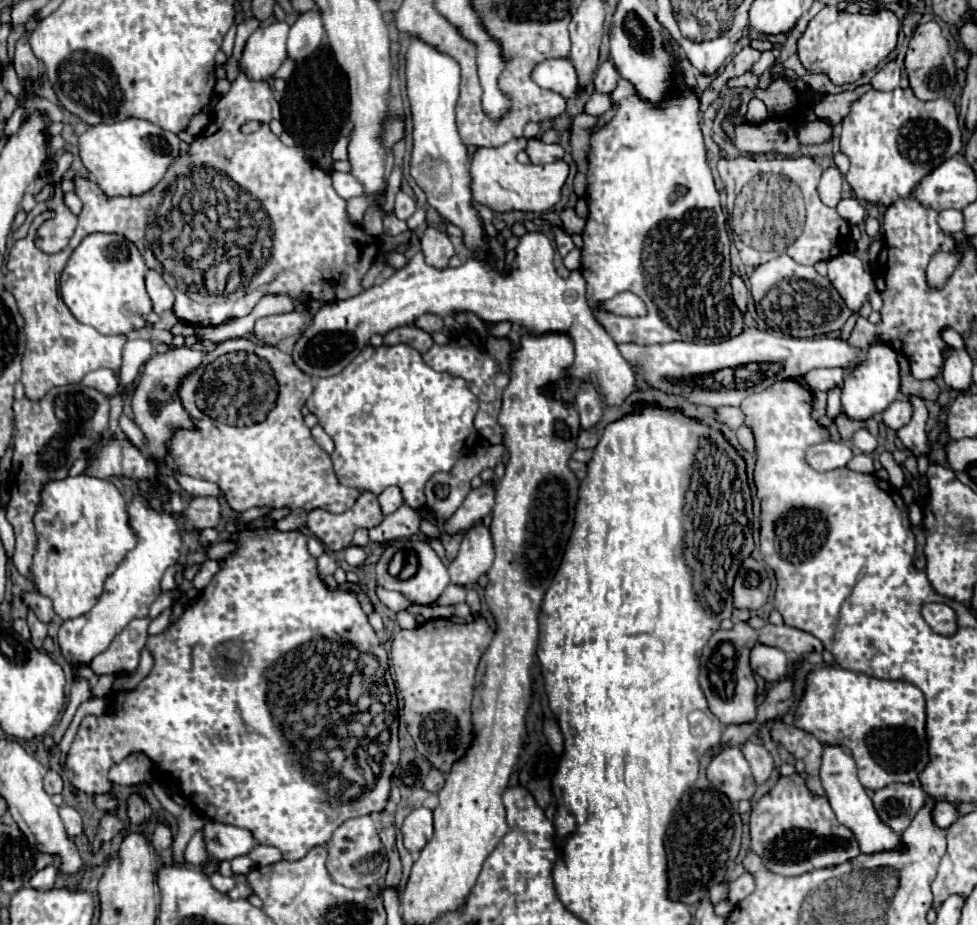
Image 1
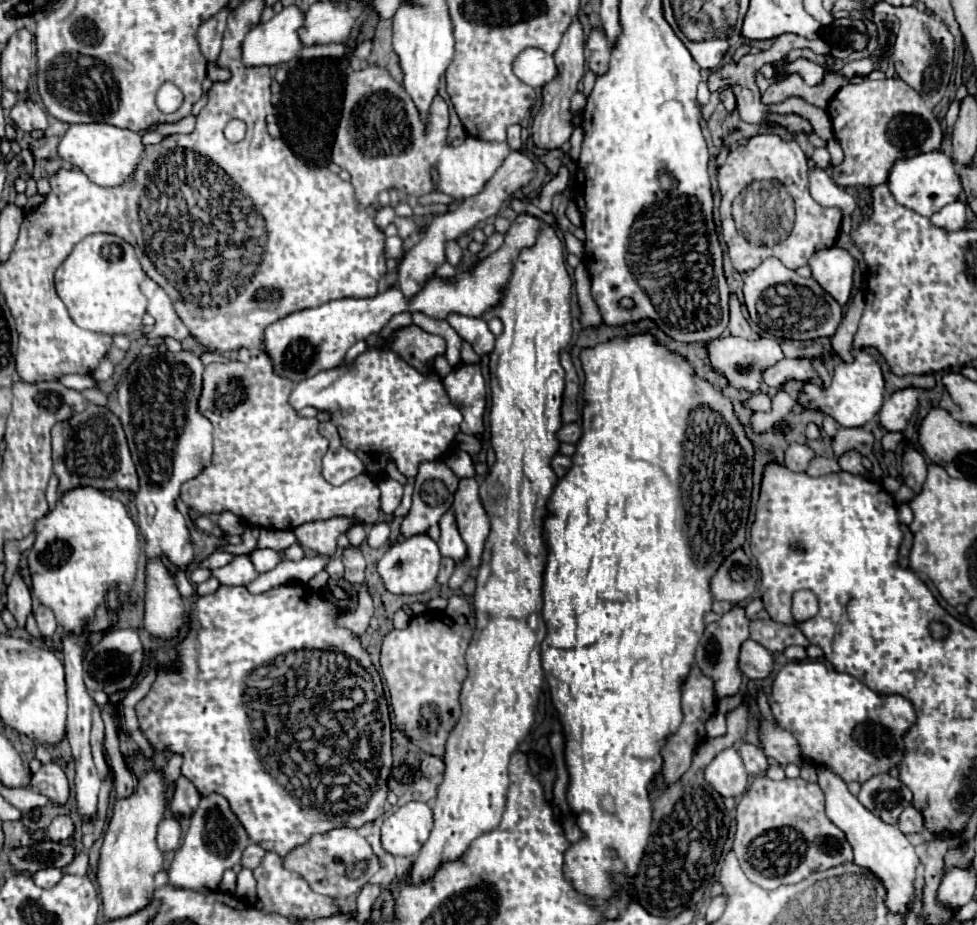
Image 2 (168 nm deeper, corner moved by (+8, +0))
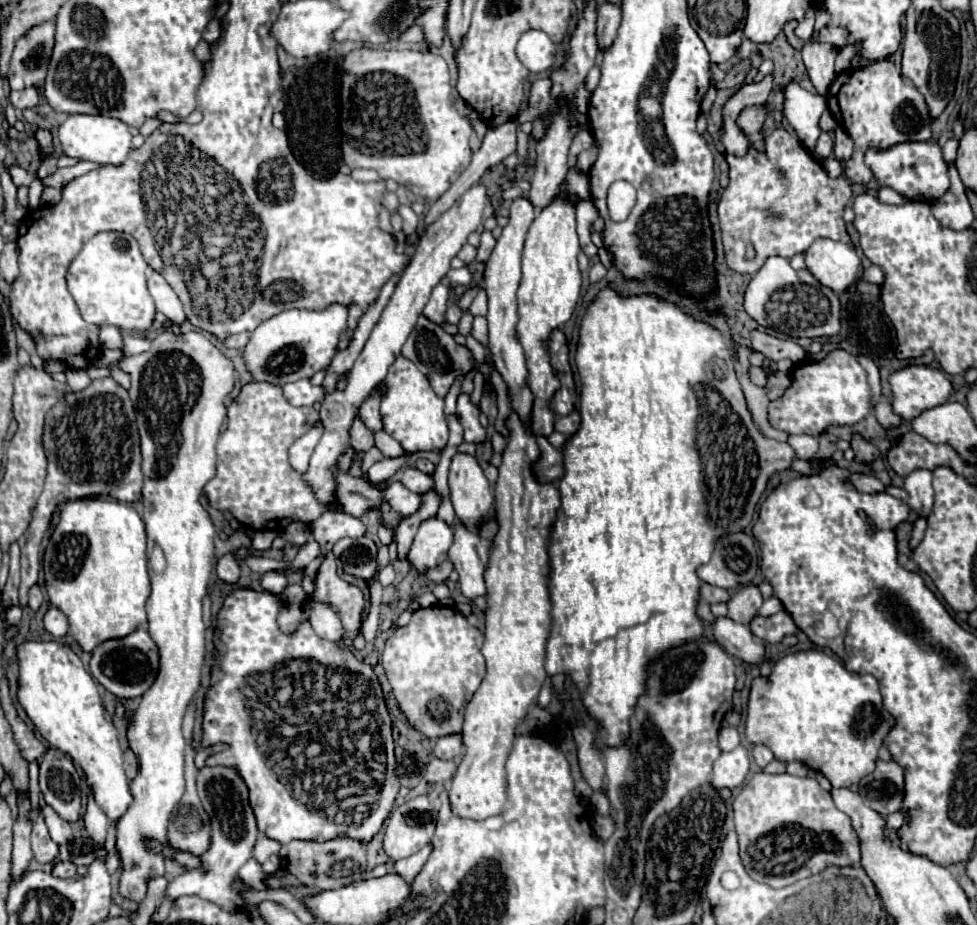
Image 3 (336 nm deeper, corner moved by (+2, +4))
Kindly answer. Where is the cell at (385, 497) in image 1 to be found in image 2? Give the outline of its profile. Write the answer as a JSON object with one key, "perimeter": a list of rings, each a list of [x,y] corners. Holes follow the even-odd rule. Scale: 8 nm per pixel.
{"perimeter":[[[386,476],[378,482],[378,488],[380,488],[380,510],[384,514],[392,514],[402,500],[402,484]]]}

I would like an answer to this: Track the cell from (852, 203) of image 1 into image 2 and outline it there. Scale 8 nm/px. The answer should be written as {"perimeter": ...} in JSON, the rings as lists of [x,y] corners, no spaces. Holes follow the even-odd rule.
{"perimeter":[[[808,160],[808,164],[810,164],[810,194],[812,194],[812,198],[820,206],[838,208],[838,210],[842,210],[844,216],[850,216],[856,208],[856,200],[844,188],[836,186],[826,170],[818,172],[814,168],[812,160]]]}

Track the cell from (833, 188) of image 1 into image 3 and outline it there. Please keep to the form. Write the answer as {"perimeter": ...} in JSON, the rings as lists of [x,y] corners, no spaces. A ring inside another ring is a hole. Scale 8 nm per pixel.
{"perimeter":[[[822,132],[820,138],[816,140],[816,148],[814,148],[814,152],[816,152],[816,156],[818,156],[820,160],[828,160],[828,158],[832,158],[832,154],[834,154],[834,140],[832,140],[832,134]]]}

